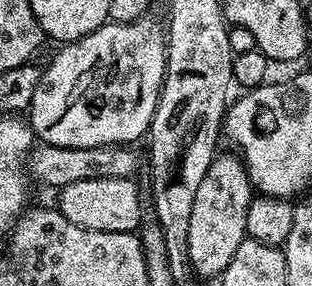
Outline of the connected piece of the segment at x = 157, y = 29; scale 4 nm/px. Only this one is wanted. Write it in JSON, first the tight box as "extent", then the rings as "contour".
{"extent":[28,17,167,149],"contour":[[[143,17],[131,23],[111,23],[107,21],[103,27],[96,29],[92,34],[86,35],[78,40],[77,43],[68,43],[59,46],[58,52],[54,55],[54,60],[42,71],[42,79],[36,87],[36,93],[32,95],[32,101],[28,108],[28,122],[30,130],[45,146],[48,147],[67,147],[68,149],[96,149],[97,147],[120,147],[123,145],[137,144],[137,139],[147,134],[150,129],[150,122],[156,113],[157,101],[161,95],[162,82],[165,80],[166,73],[166,51],[167,51],[167,32],[163,24],[157,23],[151,17]]]}

